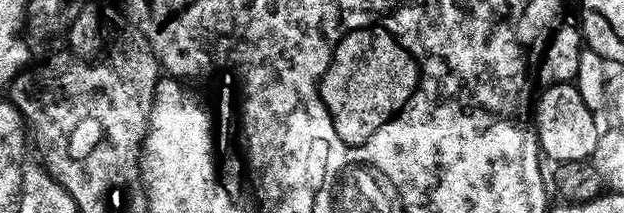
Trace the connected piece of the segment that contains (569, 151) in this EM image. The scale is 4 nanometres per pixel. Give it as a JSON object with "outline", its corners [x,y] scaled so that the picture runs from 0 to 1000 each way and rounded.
{"outline":[[[894,385],[880,399],[873,423],[878,427],[875,427],[873,441],[867,451],[867,460],[864,446],[862,474],[856,498],[856,582],[862,606],[862,624],[865,634],[867,700],[870,704],[870,718],[877,728],[877,737],[880,723],[881,737],[893,742],[893,765],[897,770],[902,770],[905,761],[933,761],[947,746],[950,737],[949,718],[952,718],[954,704],[962,685],[962,573],[958,559],[955,559],[957,521],[950,512],[950,502],[944,493],[939,469],[934,465],[933,432],[929,432],[926,404],[918,394],[917,385]]]}

